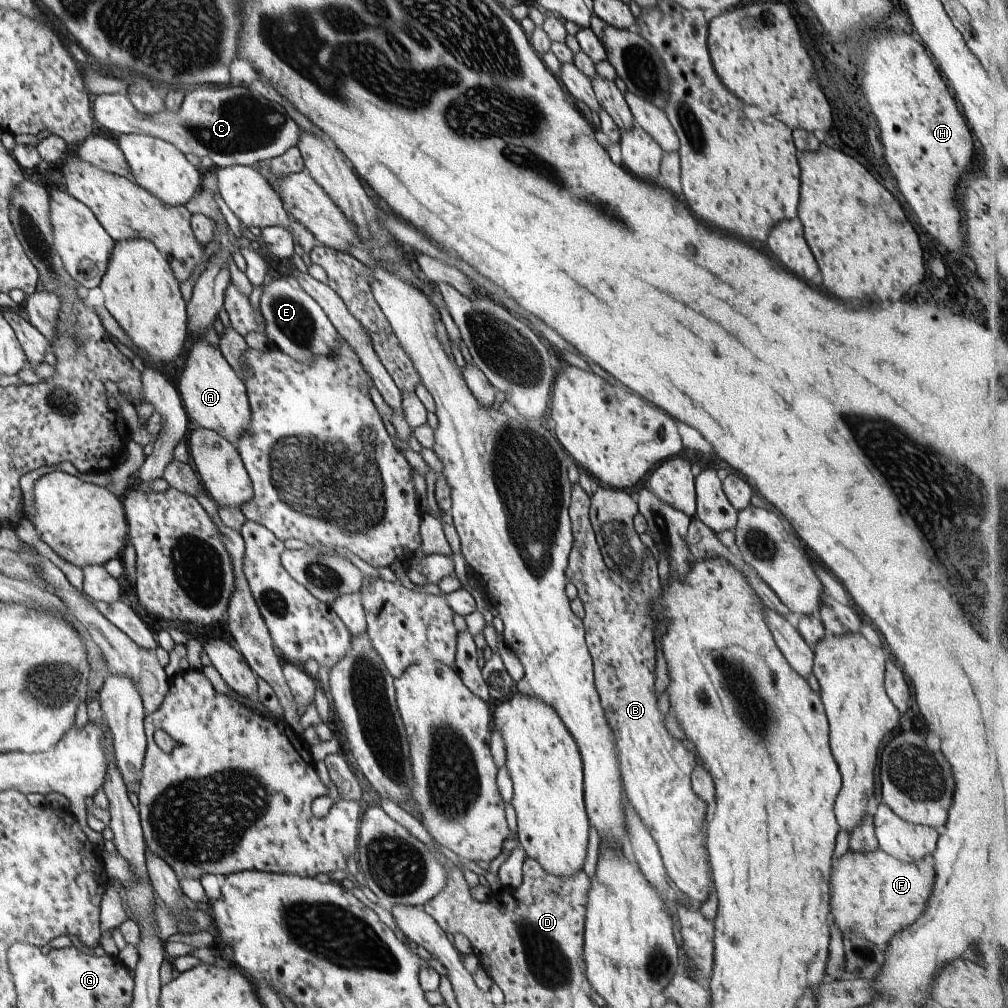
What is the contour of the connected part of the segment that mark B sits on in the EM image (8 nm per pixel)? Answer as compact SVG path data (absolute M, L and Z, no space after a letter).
M571 483L569 517L574 542L569 554L565 577L576 586L577 596L584 606L583 625L586 644L593 662L595 687L617 748L621 783L630 804L655 839L667 875L690 900L696 904L702 904L709 896L712 883L710 882L711 866L704 853L705 838L702 834L702 822L706 820L707 804L693 793L691 787L691 773L696 768L697 761L694 754L684 748L681 740L670 736L664 727L665 716L656 708L653 600L661 595L662 590L658 578L657 561L652 557L650 550L646 551L643 556L643 562L646 565L645 574L638 576L636 582L624 578L620 573L614 572L609 566L606 566L591 525L590 503L589 494L579 483Z

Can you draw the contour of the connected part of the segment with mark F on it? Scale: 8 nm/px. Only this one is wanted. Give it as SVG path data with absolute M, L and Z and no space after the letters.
M850 848L843 855L834 858L831 866L831 875L829 876L831 890L831 899L829 900L830 921L833 921L842 936L846 933L860 935L884 951L894 934L914 922L923 913L931 895L930 886L933 886L934 879L935 868L931 858L905 863L886 854L880 848L867 853L852 851Z

